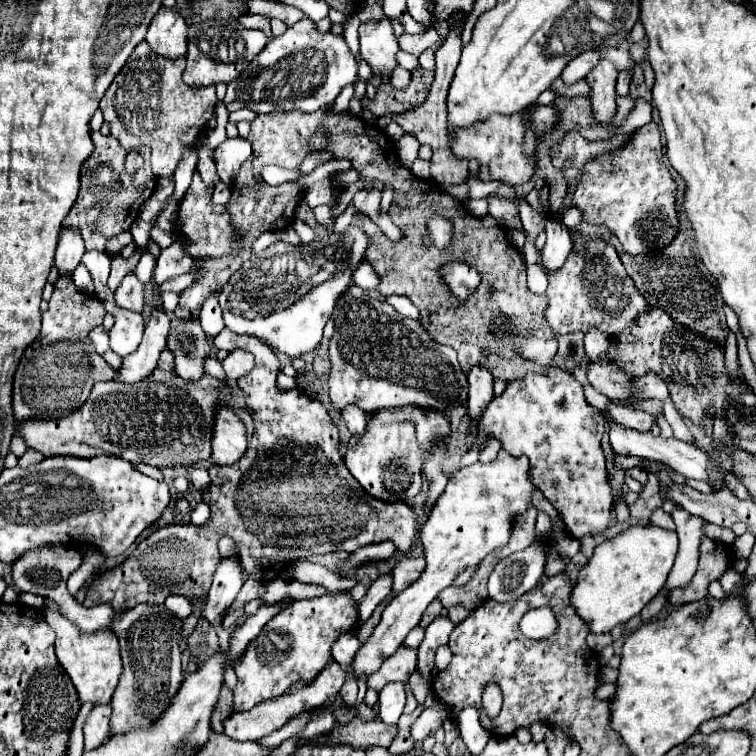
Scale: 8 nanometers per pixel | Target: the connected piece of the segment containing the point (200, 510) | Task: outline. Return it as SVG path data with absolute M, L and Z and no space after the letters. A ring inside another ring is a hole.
M200 500L196 504L196 508L192 510L192 522L194 524L204 524L208 518L210 518L210 506L204 500Z

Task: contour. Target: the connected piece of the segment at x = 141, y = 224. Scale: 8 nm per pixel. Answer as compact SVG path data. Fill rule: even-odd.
M138 218L138 220L132 224L132 228L130 228L130 232L132 232L132 236L134 236L134 242L136 242L136 244L146 244L148 238L150 238L150 228L152 228L150 222L144 222L142 218Z

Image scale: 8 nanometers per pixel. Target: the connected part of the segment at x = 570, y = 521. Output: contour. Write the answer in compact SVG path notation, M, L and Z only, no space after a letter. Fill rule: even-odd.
M548 368L546 372L528 372L524 380L510 382L504 394L488 404L480 422L480 432L492 434L506 452L516 456L526 454L530 458L530 472L534 472L536 488L554 504L566 528L570 526L570 534L574 538L602 534L610 528L612 488L608 482L606 458L600 448L600 440L604 434L604 414L586 402L584 390L572 374L558 368Z

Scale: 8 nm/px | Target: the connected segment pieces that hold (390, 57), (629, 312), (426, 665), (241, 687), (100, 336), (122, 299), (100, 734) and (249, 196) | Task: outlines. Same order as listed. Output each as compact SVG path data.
M388 20L360 24L360 56L372 68L372 76L378 84L390 84L392 72L398 68L398 52L400 46Z
M570 230L570 238L572 238L572 252L568 256L568 260L564 262L562 268L558 268L556 272L548 272L542 264L542 254L538 252L538 266L548 274L548 288L546 288L546 298L548 298L548 306L544 310L544 318L550 324L550 328L556 334L568 334L568 332L588 332L590 328L598 328L600 332L604 332L606 336L618 336L622 330L638 324L638 314L648 312L652 306L646 302L646 298L640 294L640 290L636 288L634 280L626 274L624 264L618 258L616 248L606 242L604 238L586 238L582 232L578 230Z
M438 616L428 628L426 628L426 636L418 648L418 672L434 678L436 676L436 664L434 664L434 654L438 650L438 646L448 644L450 632L454 630L454 624L450 622L448 616Z
M328 592L314 600L296 600L284 608L258 640L250 644L238 662L238 686L234 690L234 710L250 710L262 700L280 696L298 680L314 680L332 660L332 644L358 626L356 600L348 592Z
M98 326L98 328L94 328L90 332L90 340L92 340L92 344L94 344L94 348L96 348L98 354L104 354L110 348L108 346L108 332L102 326Z
M134 272L128 274L122 280L122 284L116 288L114 302L126 310L134 310L134 312L142 310L142 306L144 306L144 284L134 276Z
M108 704L106 706L96 706L90 712L90 716L84 724L86 750L98 748L110 738L110 716L112 716L112 708Z
M253 154L243 163L240 172L232 184L232 202L228 202L228 212L232 214L234 224L242 224L244 220L252 224L252 230L244 230L242 238L258 238L266 230L284 230L290 226L294 218L294 208L298 204L298 196L302 196L302 190L294 182L284 182L280 186L268 186L262 180L256 179L250 167L252 167Z

